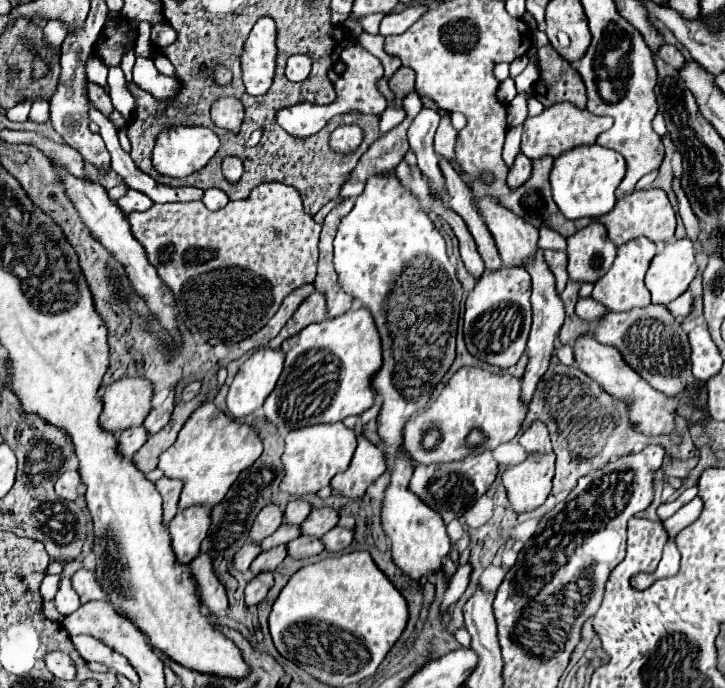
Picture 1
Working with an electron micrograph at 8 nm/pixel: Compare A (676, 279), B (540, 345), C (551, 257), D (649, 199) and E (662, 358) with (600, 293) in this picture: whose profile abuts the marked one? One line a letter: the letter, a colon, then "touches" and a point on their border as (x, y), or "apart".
A: touches (644, 279)
B: apart
C: apart
D: touches (636, 238)
E: touches (631, 309)

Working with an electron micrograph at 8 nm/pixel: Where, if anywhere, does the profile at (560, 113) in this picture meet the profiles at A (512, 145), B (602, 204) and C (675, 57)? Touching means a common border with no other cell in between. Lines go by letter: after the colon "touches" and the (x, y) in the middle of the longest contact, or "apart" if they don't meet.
A: touches (521, 137)
B: touches (574, 148)
C: apart

